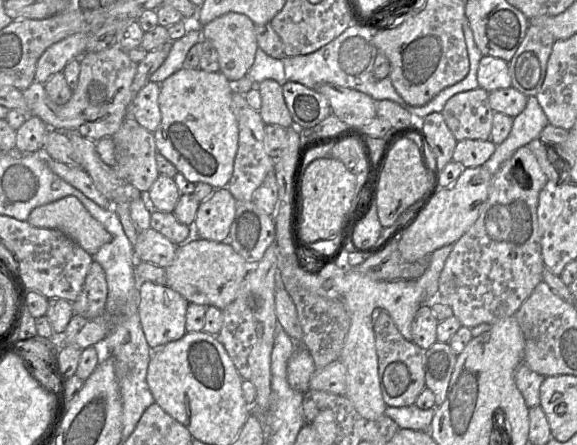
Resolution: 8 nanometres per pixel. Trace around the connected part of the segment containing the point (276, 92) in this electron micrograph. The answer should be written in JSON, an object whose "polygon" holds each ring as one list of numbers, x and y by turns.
{"polygon":[[266,79,255,85,262,98,259,110,264,123,280,125,286,129,293,126,293,118,283,96,283,87,273,79]]}

